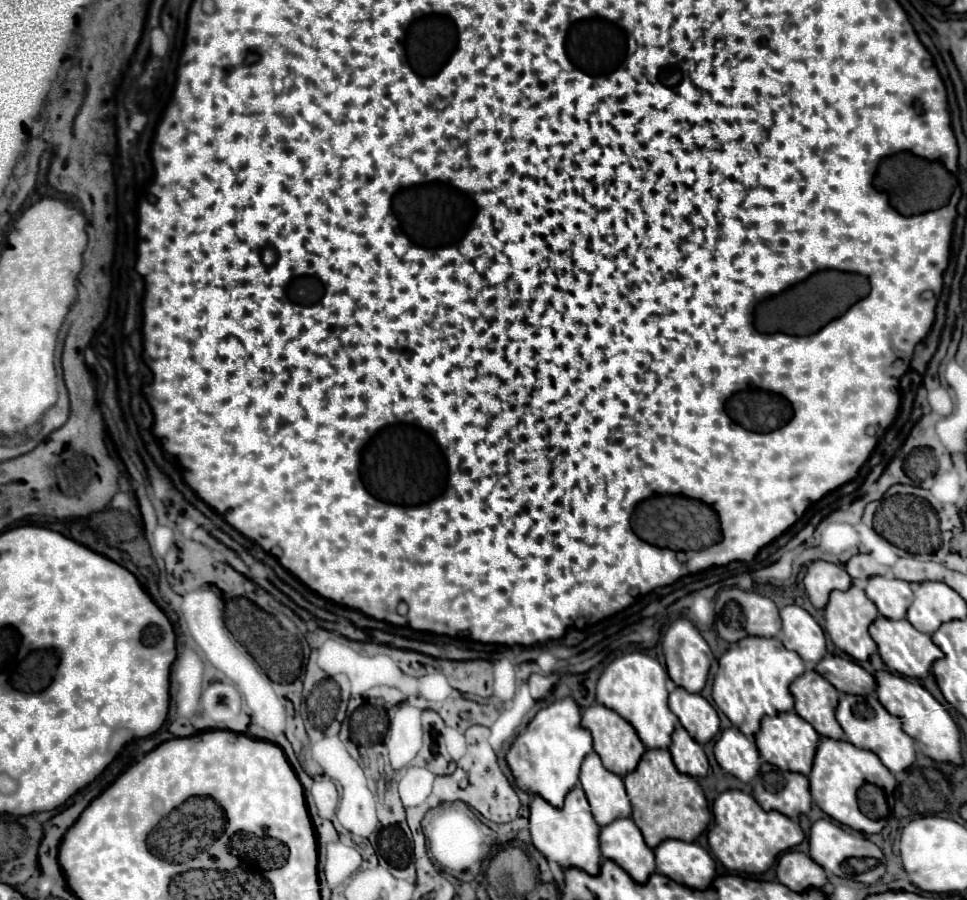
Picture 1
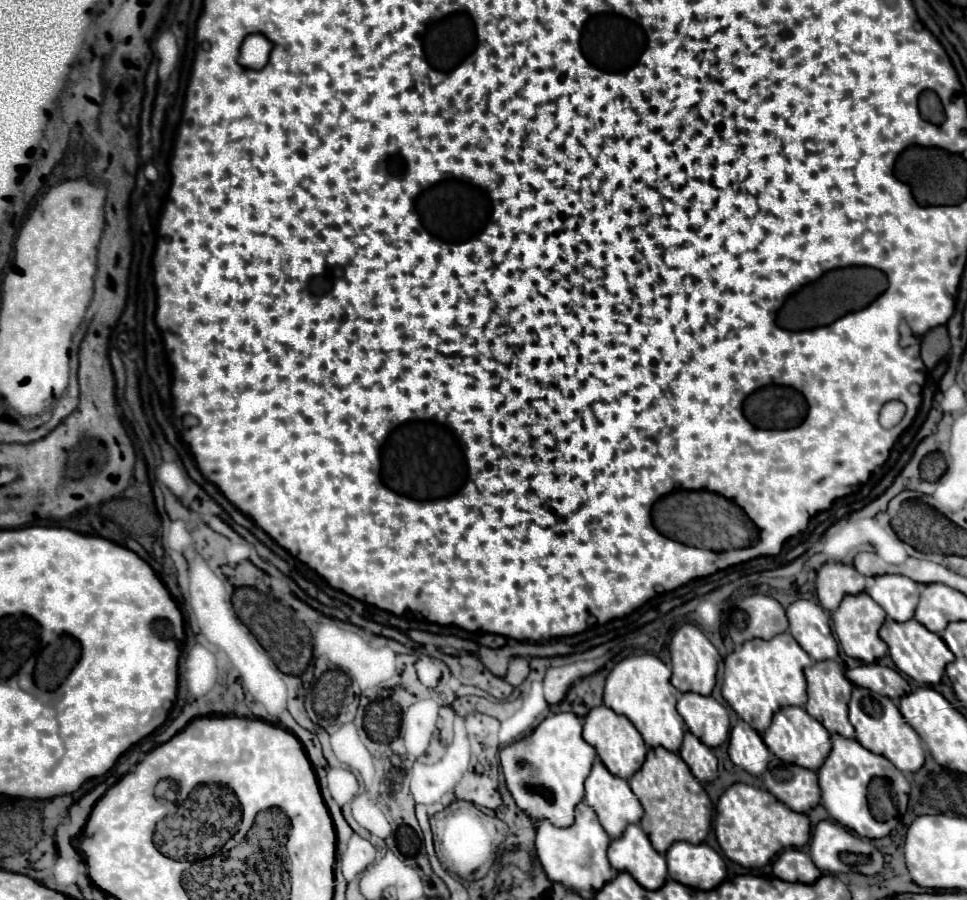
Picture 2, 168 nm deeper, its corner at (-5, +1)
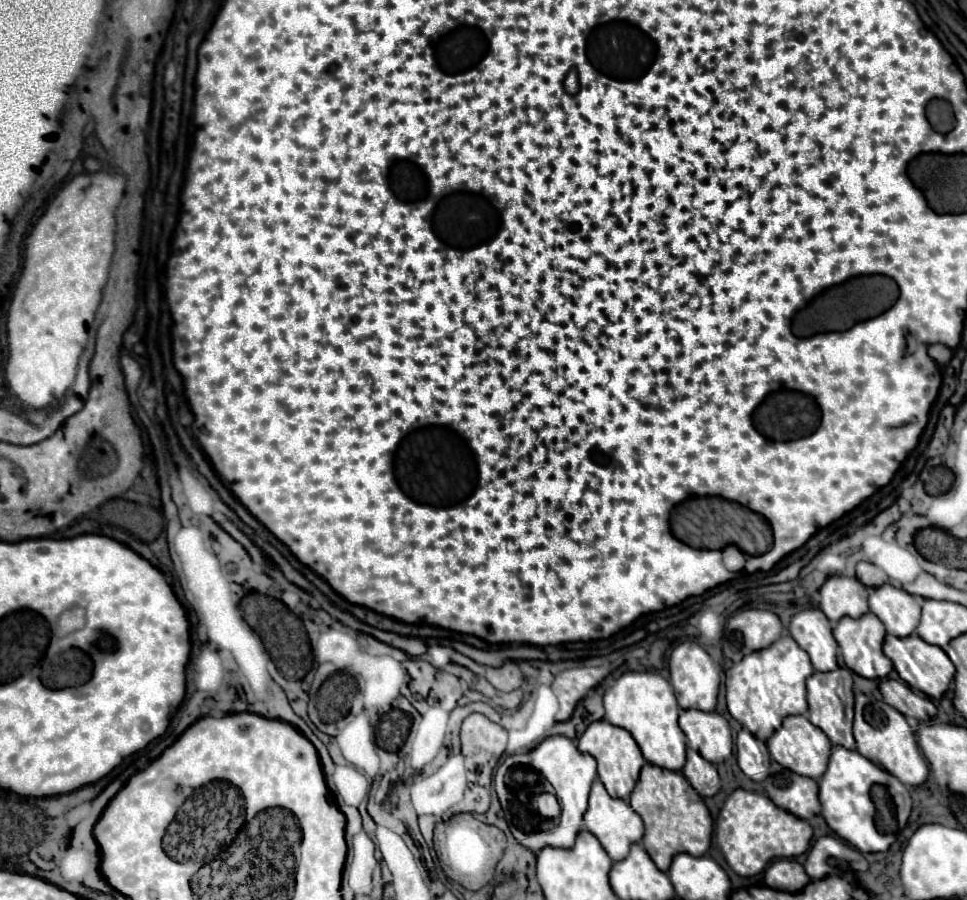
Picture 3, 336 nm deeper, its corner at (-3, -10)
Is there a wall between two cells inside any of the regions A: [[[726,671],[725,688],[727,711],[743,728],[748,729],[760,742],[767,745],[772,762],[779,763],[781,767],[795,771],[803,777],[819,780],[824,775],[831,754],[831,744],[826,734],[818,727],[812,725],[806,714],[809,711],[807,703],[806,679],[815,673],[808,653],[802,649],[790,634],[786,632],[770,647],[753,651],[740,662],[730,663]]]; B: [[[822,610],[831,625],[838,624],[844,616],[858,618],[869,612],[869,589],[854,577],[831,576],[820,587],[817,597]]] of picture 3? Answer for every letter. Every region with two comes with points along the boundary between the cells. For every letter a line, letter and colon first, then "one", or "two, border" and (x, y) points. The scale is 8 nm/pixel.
A: two, border (805, 715), (791, 714), (787, 716), (780, 723), (780, 726), (763, 742)
B: one

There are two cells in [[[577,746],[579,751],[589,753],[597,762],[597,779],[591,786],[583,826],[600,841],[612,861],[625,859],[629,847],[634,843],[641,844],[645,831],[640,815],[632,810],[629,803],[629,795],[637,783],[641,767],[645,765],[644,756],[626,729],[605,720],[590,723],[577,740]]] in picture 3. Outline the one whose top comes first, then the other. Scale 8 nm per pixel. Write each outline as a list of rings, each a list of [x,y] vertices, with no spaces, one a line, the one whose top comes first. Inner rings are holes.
[[[599,720],[588,725],[584,734],[577,740],[577,746],[579,751],[589,753],[596,759],[597,778],[602,781],[608,794],[612,797],[629,800],[629,795],[640,776],[641,767],[645,765],[644,756],[642,756],[634,737],[622,727]]]
[[[599,778],[592,783],[588,807],[583,816],[583,826],[600,841],[612,861],[625,859],[625,856],[628,855],[629,847],[634,843],[641,844],[645,831],[640,815],[632,810],[629,800],[610,796]]]

